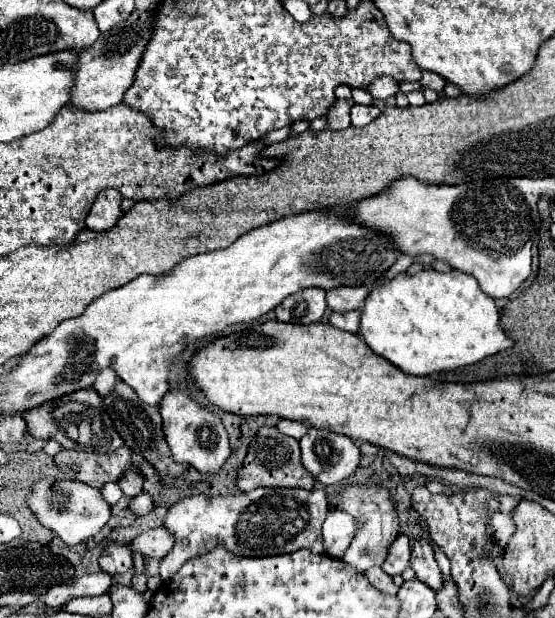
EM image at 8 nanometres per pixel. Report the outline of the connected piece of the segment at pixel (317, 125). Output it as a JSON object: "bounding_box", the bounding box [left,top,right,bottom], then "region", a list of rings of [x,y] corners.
{"bounding_box":[311,98,355,130],"region":[[[349,98],[349,100],[335,100],[329,108],[329,118],[327,116],[321,116],[319,120],[313,120],[311,122],[311,128],[313,130],[325,130],[325,128],[331,128],[331,130],[339,130],[339,128],[345,128],[351,124],[351,118],[349,118],[349,112],[351,112],[351,106],[355,102]]]}

